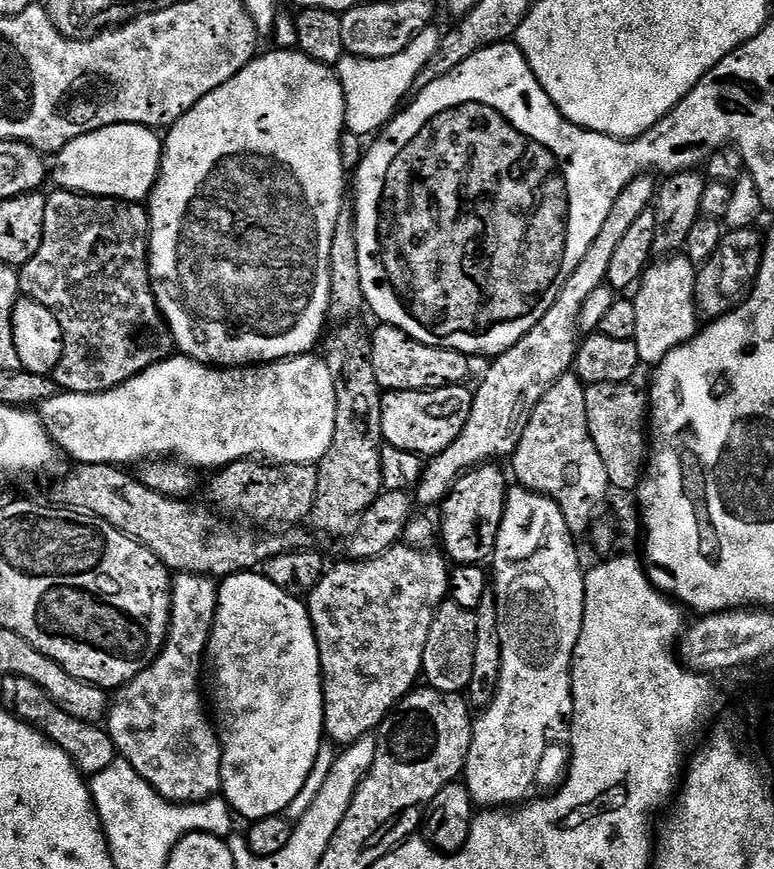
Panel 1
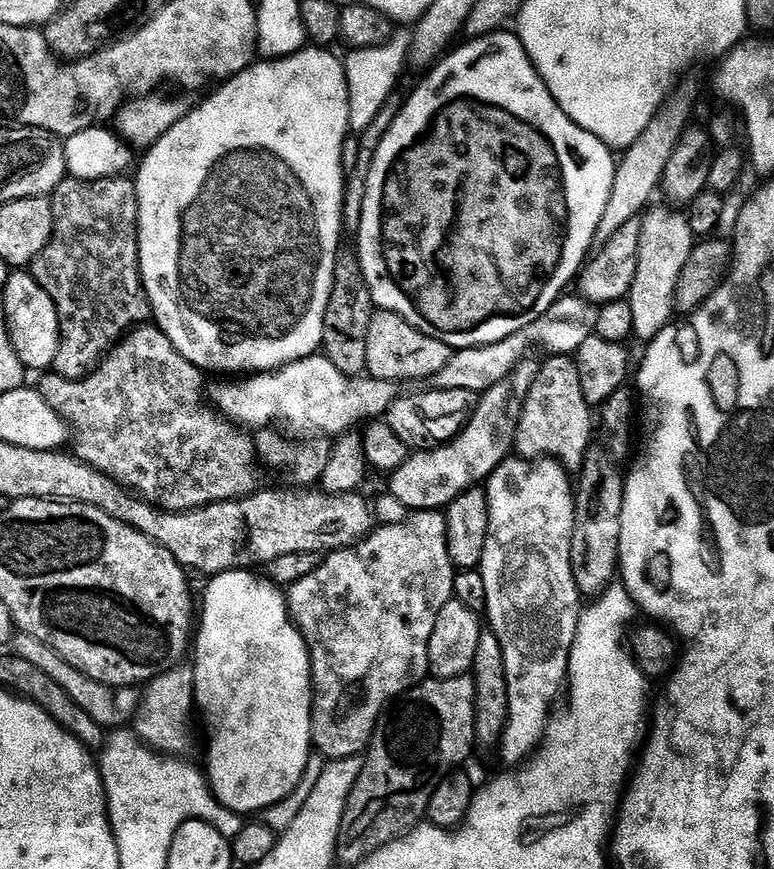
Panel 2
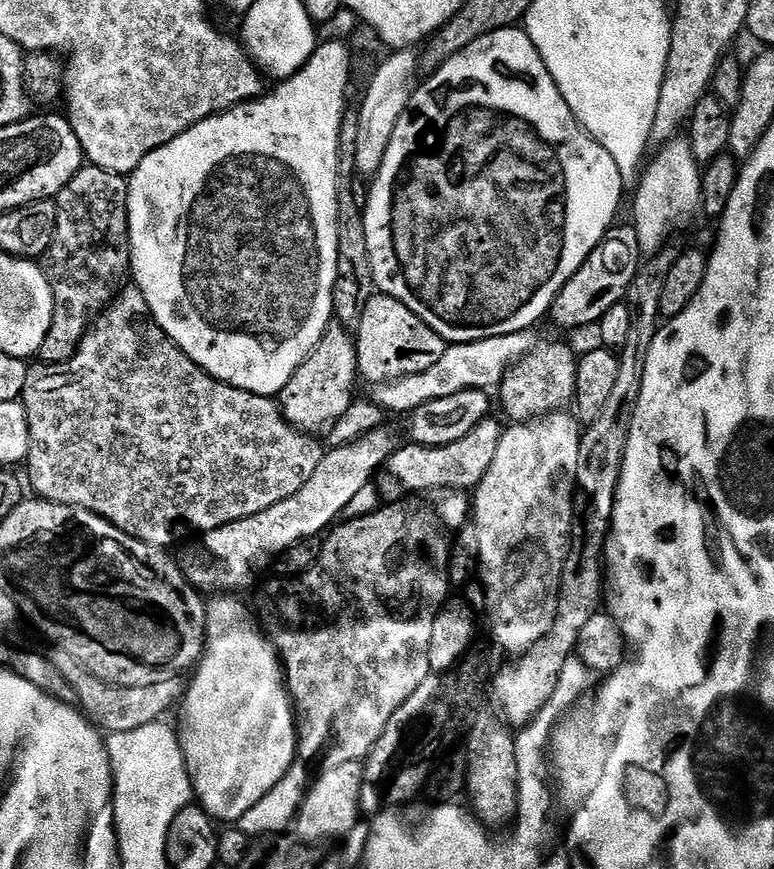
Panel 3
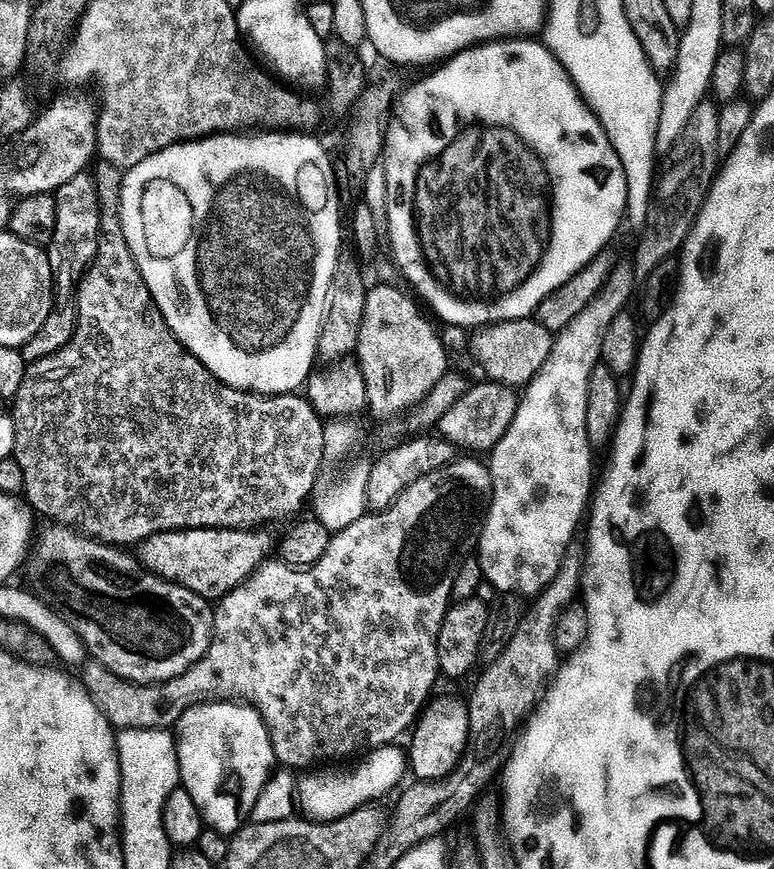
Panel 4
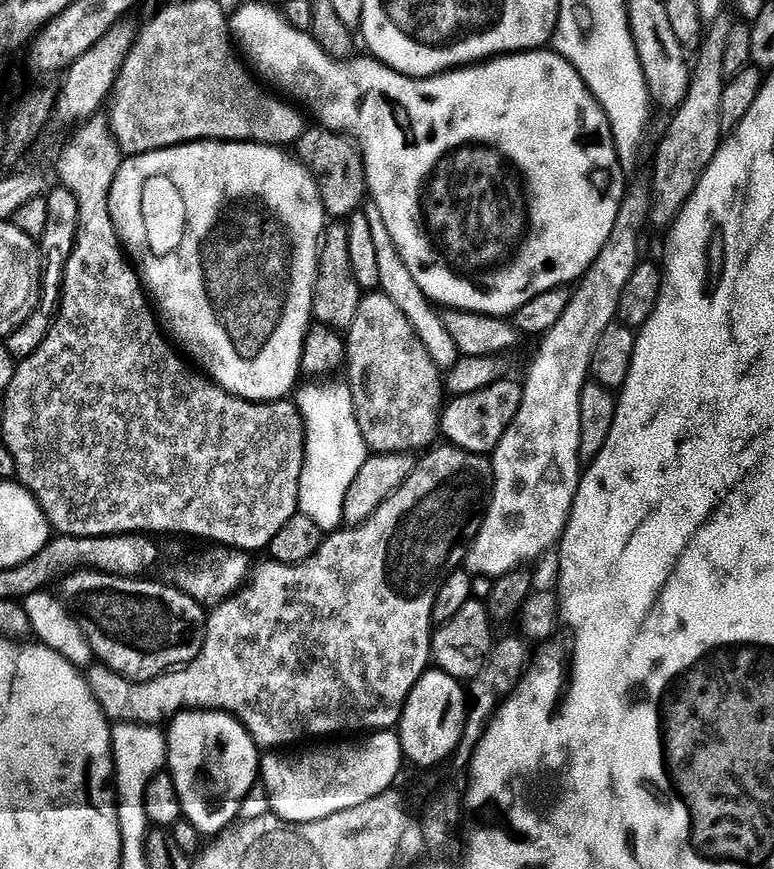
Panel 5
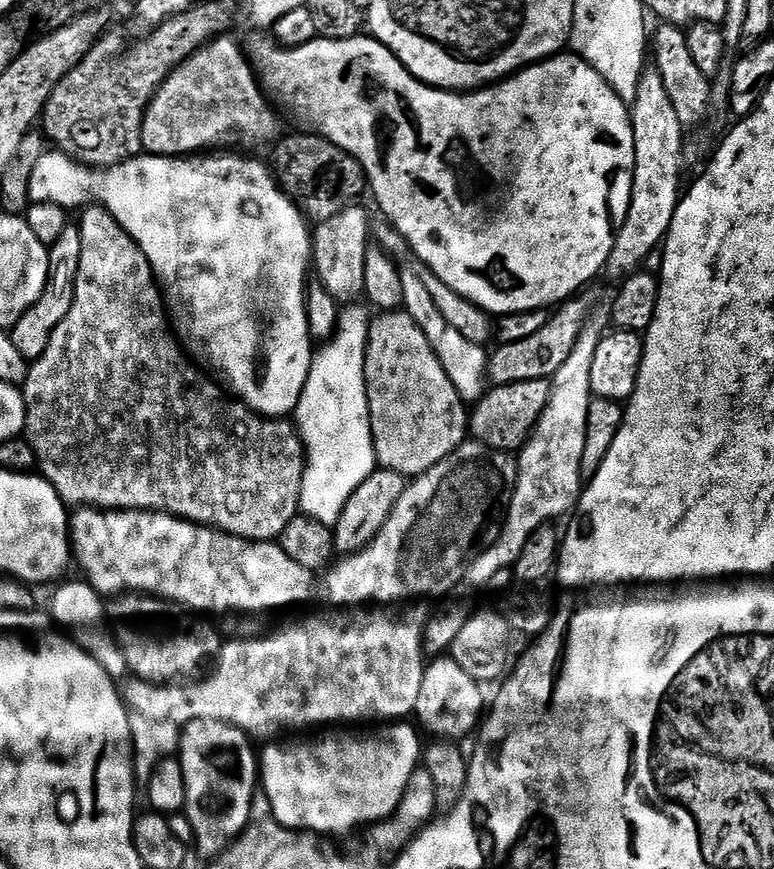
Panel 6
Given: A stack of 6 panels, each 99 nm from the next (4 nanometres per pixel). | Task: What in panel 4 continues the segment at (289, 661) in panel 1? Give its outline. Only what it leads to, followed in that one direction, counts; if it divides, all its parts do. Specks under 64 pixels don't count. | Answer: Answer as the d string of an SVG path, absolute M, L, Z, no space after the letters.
M197 702L188 708L182 714L178 727L175 729L176 737L176 753L178 754L178 762L180 763L180 779L182 788L189 792L190 796L197 804L198 810L201 812L203 823L209 829L220 831L224 836L231 837L233 834L240 831L245 823L246 817L251 815L255 804L259 800L264 788L273 775L274 769L277 767L276 751L272 745L272 733L268 731L268 725L264 723L264 717L261 715L259 708L248 702L240 702L244 704L208 704L212 702Z

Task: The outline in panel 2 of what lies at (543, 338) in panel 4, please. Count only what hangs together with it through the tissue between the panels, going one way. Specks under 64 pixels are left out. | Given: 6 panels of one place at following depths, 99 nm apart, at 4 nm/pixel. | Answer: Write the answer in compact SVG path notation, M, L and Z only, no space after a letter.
M552 356L537 371L534 382L524 400L520 419L516 422L516 442L514 452L525 460L551 458L568 470L579 470L584 467L584 458L590 451L588 443L592 440L593 409L584 401L582 382L578 378L578 366L572 356Z

